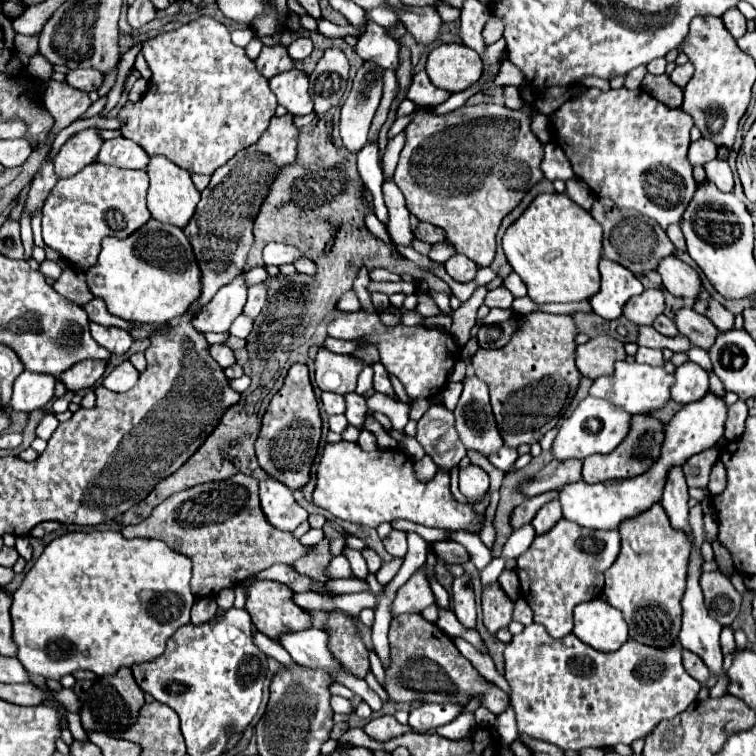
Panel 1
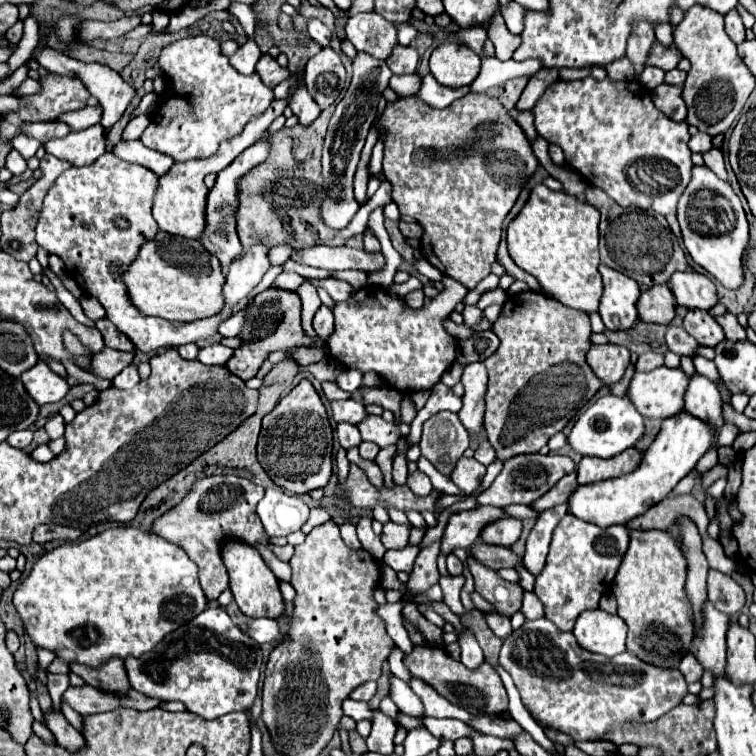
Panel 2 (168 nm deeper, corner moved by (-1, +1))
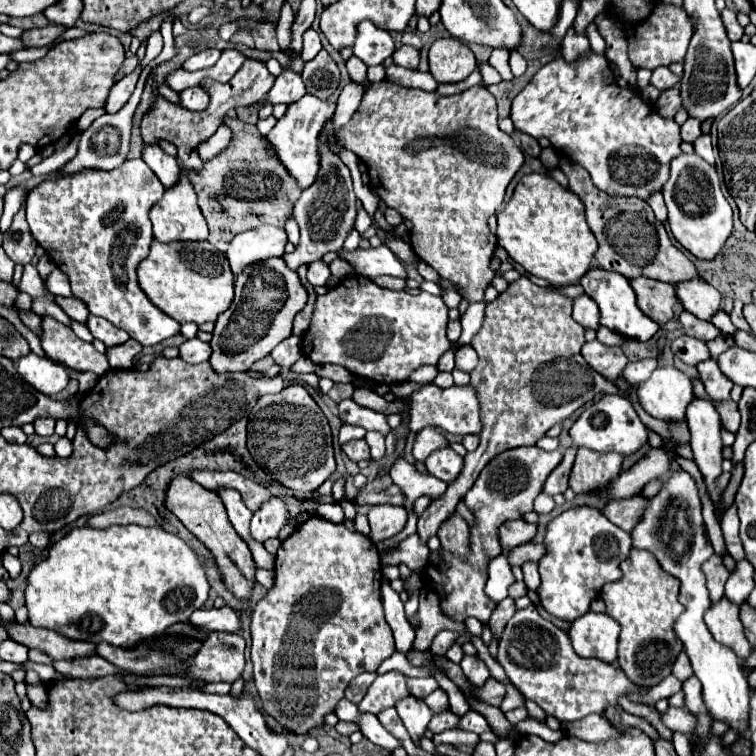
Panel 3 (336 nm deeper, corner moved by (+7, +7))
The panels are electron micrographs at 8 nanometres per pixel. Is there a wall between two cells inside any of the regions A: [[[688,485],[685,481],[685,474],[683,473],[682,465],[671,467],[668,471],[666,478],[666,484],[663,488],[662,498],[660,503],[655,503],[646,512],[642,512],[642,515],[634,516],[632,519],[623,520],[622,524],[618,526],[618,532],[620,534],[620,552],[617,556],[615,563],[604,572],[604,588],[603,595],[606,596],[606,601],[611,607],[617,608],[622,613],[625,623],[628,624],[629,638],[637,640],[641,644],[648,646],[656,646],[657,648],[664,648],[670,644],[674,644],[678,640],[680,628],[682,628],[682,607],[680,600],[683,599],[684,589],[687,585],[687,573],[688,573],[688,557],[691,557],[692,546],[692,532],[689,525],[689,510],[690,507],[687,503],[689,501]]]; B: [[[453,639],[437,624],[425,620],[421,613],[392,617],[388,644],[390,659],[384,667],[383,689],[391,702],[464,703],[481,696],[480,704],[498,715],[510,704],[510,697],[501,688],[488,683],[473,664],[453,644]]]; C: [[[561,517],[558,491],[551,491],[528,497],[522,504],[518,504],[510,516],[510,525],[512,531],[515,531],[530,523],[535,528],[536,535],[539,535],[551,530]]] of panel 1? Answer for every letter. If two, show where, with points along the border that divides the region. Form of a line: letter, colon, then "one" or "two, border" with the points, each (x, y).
A: two, border (660, 502), (670, 524), (677, 530), (681, 530), (690, 540)
B: one
C: two, border (557, 499), (549, 499), (534, 514), (530, 522)

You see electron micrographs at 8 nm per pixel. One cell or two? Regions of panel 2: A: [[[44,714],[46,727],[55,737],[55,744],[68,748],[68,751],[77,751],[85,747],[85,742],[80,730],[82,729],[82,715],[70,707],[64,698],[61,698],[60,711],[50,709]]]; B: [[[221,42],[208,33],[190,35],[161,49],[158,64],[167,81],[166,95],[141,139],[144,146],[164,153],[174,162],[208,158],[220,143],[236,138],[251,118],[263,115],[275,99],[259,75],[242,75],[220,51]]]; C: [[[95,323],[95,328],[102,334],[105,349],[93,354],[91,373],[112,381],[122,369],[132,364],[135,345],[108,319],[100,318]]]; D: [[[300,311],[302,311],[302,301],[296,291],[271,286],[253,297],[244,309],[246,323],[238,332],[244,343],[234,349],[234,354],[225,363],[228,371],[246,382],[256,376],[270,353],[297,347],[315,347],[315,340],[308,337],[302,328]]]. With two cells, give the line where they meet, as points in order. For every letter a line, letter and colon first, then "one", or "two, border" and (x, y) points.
A: two, border (61, 709), (63, 716), (79, 731)
B: one
C: two, border (105, 347), (120, 350), (134, 351)
D: one

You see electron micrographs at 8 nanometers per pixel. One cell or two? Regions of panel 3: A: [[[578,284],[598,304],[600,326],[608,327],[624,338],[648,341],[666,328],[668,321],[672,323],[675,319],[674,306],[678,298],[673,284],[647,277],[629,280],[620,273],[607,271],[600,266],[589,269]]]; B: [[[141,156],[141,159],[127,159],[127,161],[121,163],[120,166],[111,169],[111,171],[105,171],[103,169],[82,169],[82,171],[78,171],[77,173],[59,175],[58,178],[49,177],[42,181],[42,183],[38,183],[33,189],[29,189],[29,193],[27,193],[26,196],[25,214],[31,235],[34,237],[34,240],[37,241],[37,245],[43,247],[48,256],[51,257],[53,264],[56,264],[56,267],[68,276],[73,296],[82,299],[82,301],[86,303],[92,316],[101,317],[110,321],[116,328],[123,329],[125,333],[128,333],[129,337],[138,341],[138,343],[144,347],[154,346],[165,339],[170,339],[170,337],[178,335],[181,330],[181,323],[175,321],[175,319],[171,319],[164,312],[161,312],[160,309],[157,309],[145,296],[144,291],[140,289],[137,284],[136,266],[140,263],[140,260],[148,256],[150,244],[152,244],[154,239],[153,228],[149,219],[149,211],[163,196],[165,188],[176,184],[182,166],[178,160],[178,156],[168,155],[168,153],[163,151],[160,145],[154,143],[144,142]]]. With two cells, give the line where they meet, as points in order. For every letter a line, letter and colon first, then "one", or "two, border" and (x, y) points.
A: two, border (630, 280), (629, 285), (635, 295), (637, 306), (663, 327)
B: two, border (140, 159), (155, 174), (155, 177), (164, 188)

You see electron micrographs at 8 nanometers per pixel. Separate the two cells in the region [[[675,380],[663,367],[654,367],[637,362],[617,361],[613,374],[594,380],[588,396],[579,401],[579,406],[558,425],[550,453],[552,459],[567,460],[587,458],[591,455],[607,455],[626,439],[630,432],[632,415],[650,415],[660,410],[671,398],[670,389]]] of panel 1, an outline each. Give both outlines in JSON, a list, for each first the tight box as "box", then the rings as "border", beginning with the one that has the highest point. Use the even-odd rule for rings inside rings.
[{"box":[588,361,675,415],"border":[[[617,361],[613,374],[594,380],[588,395],[622,408],[631,415],[650,415],[660,410],[671,398],[670,389],[675,380],[674,375],[668,374],[663,367],[654,367],[637,362]]]},{"box":[550,395,631,461],"border":[[[590,395],[586,396],[579,401],[579,406],[573,410],[571,416],[563,417],[559,422],[558,434],[555,436],[550,449],[552,459],[581,459],[582,461],[591,455],[607,455],[608,452],[614,451],[623,439],[626,439],[630,432],[631,416],[607,400]]]}]

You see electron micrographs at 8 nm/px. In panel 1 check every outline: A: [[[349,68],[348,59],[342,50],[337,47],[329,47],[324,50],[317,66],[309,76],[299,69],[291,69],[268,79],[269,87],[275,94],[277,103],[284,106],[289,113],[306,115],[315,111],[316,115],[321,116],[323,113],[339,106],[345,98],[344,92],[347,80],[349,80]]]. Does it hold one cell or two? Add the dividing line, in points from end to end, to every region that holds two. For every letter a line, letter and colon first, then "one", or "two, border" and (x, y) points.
A: two, border (308, 76), (307, 90), (313, 102), (314, 110)

